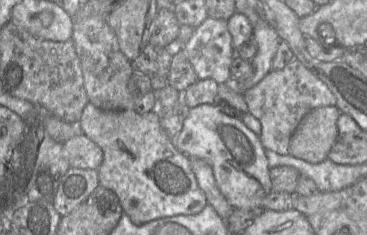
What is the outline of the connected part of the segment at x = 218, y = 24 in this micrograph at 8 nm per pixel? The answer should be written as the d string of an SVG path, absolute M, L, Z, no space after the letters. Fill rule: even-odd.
M208 17L194 28L183 50L198 79L212 79L219 85L229 82L234 49L228 21Z

